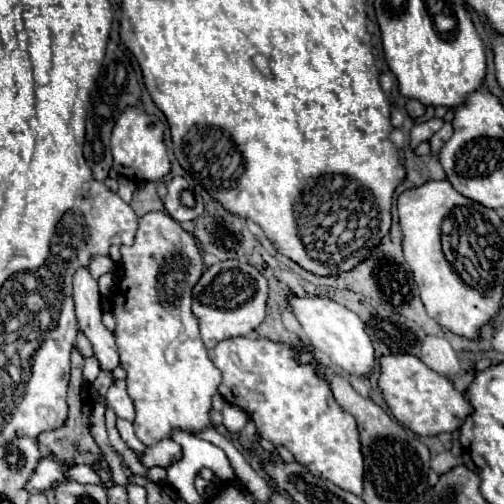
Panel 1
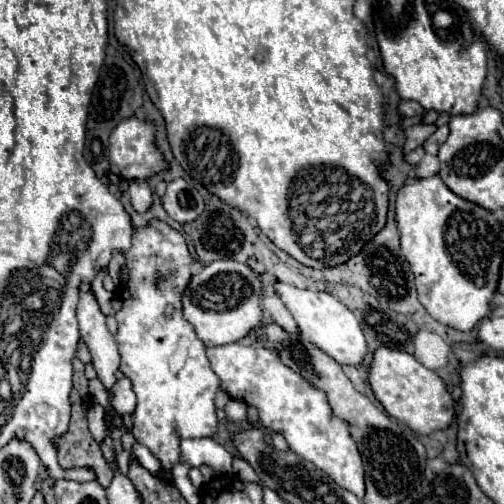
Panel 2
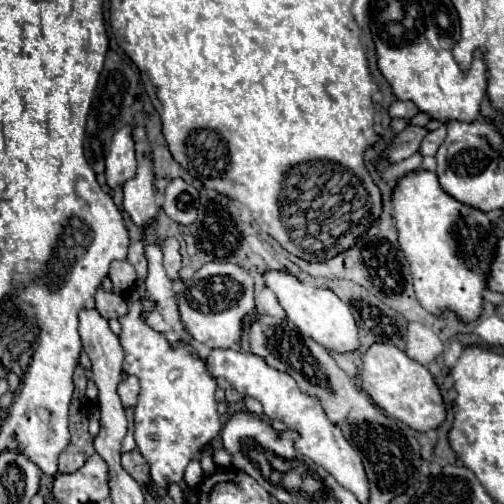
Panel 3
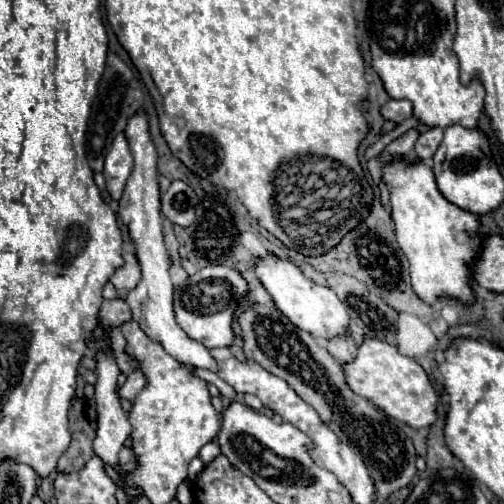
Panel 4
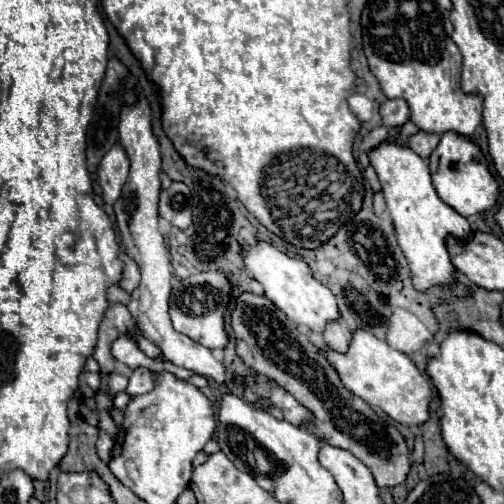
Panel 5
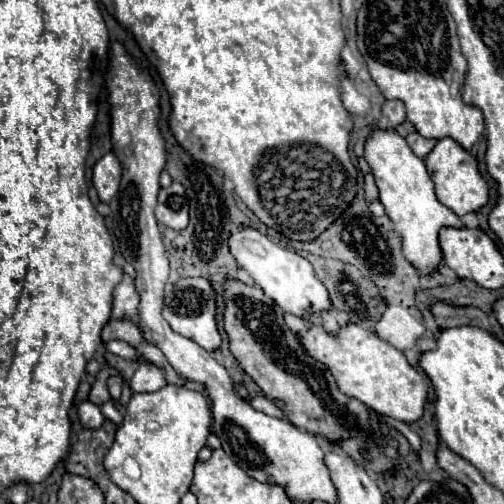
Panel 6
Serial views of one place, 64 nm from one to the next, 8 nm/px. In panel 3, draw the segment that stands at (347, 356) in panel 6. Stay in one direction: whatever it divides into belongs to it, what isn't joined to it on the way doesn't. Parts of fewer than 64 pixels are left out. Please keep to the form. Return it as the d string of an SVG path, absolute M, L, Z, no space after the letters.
M374 342L362 358L362 372L358 374L360 390L366 392L386 414L408 424L418 432L438 428L446 418L444 402L432 374L420 364L408 358L402 350L386 342Z

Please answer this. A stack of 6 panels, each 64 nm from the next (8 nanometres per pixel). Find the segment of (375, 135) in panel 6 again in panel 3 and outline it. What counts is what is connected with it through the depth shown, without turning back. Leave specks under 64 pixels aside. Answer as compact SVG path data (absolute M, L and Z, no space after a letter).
M430 170L402 176L394 188L392 204L398 244L410 262L420 304L432 314L440 314L448 308L466 322L478 318L482 312L482 290L486 288L488 266L496 250L496 236L488 234L488 216L450 198Z

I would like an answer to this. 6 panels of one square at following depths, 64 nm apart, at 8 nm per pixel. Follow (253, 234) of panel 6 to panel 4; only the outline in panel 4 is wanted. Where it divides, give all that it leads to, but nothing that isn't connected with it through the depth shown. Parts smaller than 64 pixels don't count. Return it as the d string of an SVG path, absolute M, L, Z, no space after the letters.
M266 254L266 256L260 256L254 260L254 272L256 272L258 280L262 282L262 286L268 290L268 294L272 296L276 308L292 324L298 326L298 336L306 336L306 346L310 346L312 342L314 342L314 346L316 344L322 346L320 342L324 339L313 336L332 338L332 336L348 330L348 314L346 314L344 304L338 300L338 296L330 288L318 286L310 278L306 278L304 272L294 262L280 258L276 254Z

